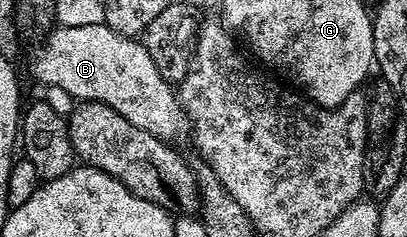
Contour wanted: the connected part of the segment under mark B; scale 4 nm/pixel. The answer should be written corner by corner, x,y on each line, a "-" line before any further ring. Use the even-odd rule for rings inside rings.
106,23
57,26
45,38
45,44
38,46
29,64
41,86
63,86
74,101
94,100
111,106
119,110
127,122
139,126
139,130
147,130
166,142
177,142
180,136
190,135
189,119
181,108
174,85
159,74
140,39
119,34

